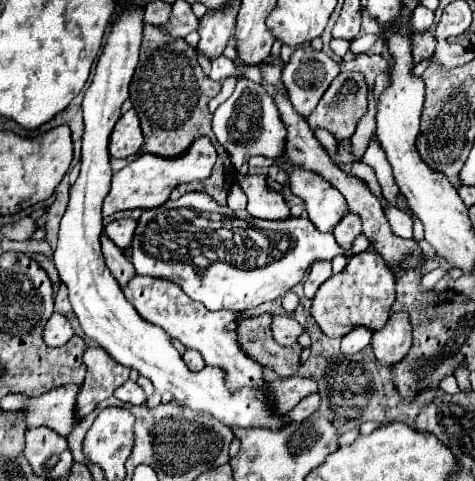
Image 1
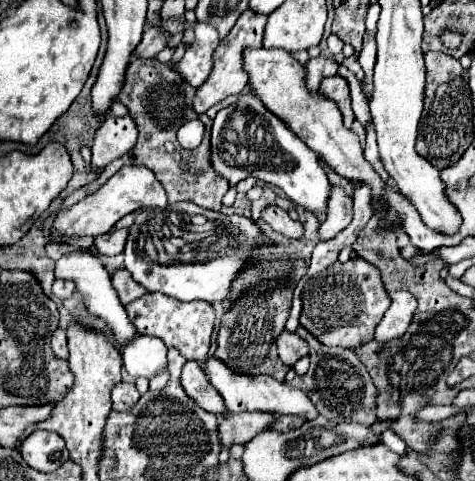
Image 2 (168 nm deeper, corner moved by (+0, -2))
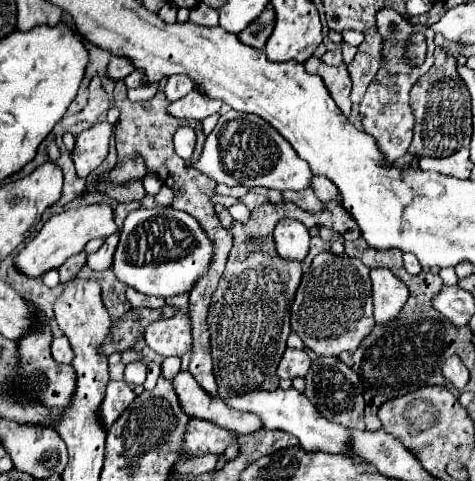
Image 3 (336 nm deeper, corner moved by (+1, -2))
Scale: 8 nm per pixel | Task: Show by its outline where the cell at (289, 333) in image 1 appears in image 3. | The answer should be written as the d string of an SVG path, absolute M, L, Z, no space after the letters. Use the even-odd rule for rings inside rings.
M288 347L276 373L280 379L294 379L294 377L304 377L308 369L310 369L308 353L304 349Z

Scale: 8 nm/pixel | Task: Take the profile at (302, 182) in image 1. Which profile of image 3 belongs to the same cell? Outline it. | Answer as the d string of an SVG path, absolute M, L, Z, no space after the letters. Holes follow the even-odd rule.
M234 109L220 115L214 131L206 137L202 155L198 157L194 167L216 183L224 183L228 187L260 185L278 191L304 191L312 187L314 177L310 165L298 157L292 145L278 131L274 131L268 121L252 113L238 113Z

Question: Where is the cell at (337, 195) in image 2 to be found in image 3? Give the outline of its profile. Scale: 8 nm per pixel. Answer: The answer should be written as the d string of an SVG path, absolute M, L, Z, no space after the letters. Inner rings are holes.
M314 177L312 179L312 189L314 189L314 193L316 193L316 197L322 201L322 203L330 203L330 201L342 201L340 197L338 197L338 187L330 181L330 179L326 179L326 177Z

